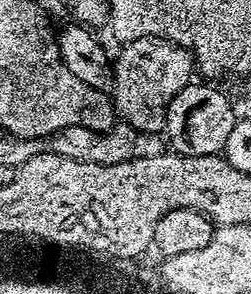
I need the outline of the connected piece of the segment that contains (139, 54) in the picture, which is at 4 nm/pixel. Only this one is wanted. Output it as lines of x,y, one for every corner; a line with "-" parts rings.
138,38
126,43
120,50
123,51
119,58
117,54
113,62
113,105
116,115
134,130
162,135
173,96
177,96
177,92
193,80
197,70
195,59
185,48
160,38

